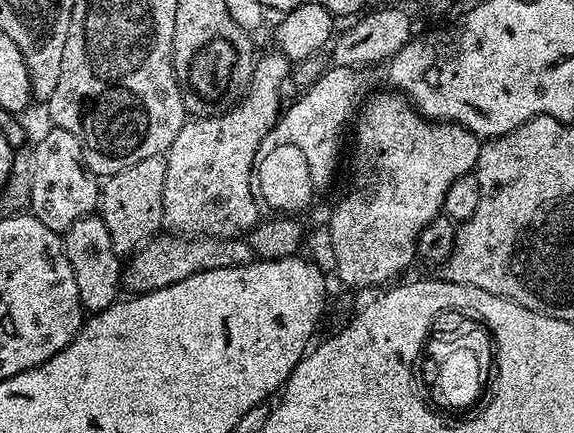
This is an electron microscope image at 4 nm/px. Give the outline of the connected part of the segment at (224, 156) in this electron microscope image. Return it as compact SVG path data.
M279 50L271 51L257 59L252 82L240 103L232 105L228 111L218 116L189 119L182 126L182 130L178 130L178 138L174 138L174 142L169 146L164 156L166 186L162 190L162 210L165 225L173 233L233 240L236 237L243 237L256 227L258 215L256 216L257 201L254 199L253 184L256 155L262 138L266 138L266 134L282 115L280 91L283 90L284 84L286 88L290 80L288 57Z

